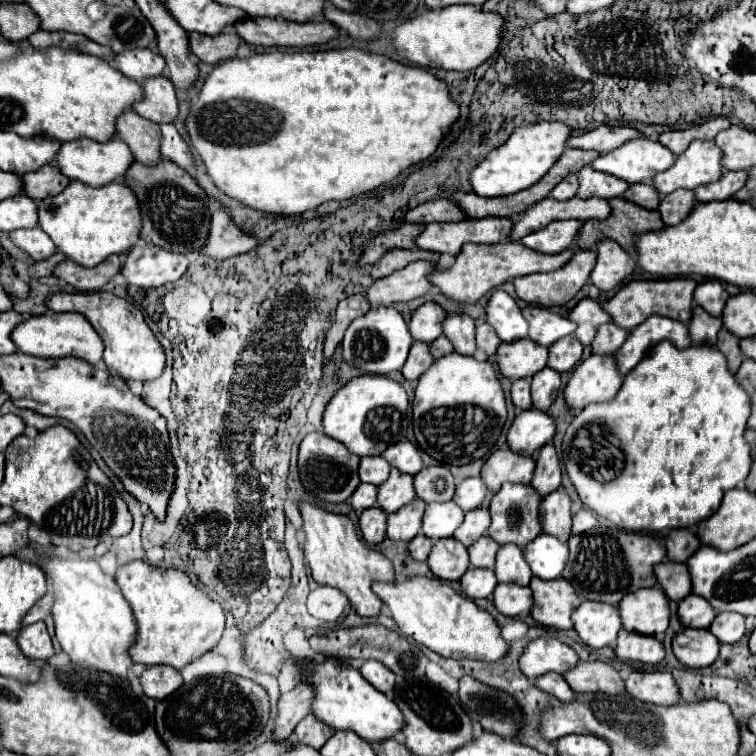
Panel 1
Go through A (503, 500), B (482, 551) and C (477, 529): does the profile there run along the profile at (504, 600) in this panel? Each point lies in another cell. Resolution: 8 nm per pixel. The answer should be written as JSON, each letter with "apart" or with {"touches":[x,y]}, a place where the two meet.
{"A":"apart","B":"apart","C":"apart"}

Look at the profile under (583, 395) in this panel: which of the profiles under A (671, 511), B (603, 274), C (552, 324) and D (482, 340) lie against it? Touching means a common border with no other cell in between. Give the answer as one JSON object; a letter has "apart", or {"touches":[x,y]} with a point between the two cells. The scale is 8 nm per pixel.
{"A":{"touches":[603,401]},"B":"apart","C":"apart","D":"apart"}

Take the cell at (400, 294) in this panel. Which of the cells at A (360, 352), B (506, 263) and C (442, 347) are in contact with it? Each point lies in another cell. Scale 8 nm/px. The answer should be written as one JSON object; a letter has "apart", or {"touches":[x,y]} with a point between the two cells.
{"A":{"touches":[383,305]},"B":{"touches":[429,278]},"C":"apart"}

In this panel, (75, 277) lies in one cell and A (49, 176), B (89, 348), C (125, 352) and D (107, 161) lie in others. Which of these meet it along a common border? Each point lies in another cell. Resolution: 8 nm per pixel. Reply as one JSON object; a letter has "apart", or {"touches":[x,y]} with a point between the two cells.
{"A":"apart","B":"apart","C":{"touches":[89,291]},"D":"apart"}

